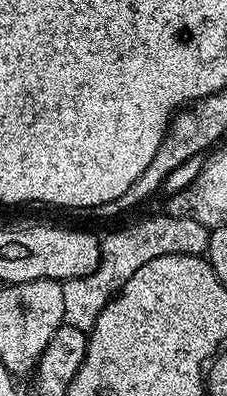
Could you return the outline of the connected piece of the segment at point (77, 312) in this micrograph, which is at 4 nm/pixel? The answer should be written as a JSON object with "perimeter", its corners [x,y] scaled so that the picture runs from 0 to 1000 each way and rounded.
{"perimeter":[[[727,538],[678,543],[665,553],[626,553],[612,563],[573,563],[559,573],[493,586],[471,604],[445,606],[458,652],[410,694],[273,715],[278,818],[388,841],[467,768],[520,742],[529,720],[555,715],[564,699],[581,699],[599,679],[617,679],[617,669],[652,669],[652,659],[727,644],[903,646],[907,624],[925,616],[925,588],[930,576],[881,568],[881,558],[828,558],[811,548],[758,548]]]}

